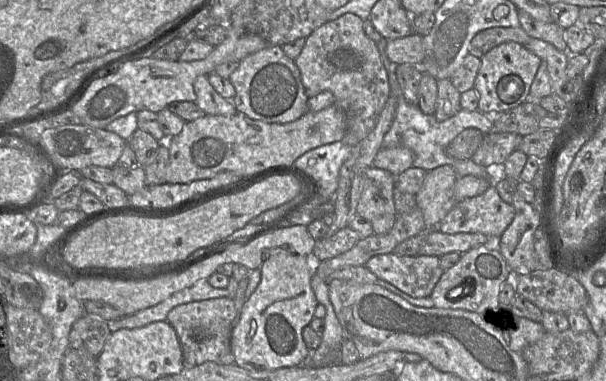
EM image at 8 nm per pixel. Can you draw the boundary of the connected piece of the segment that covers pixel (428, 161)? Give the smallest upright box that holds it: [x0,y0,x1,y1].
[377,41,493,184]

